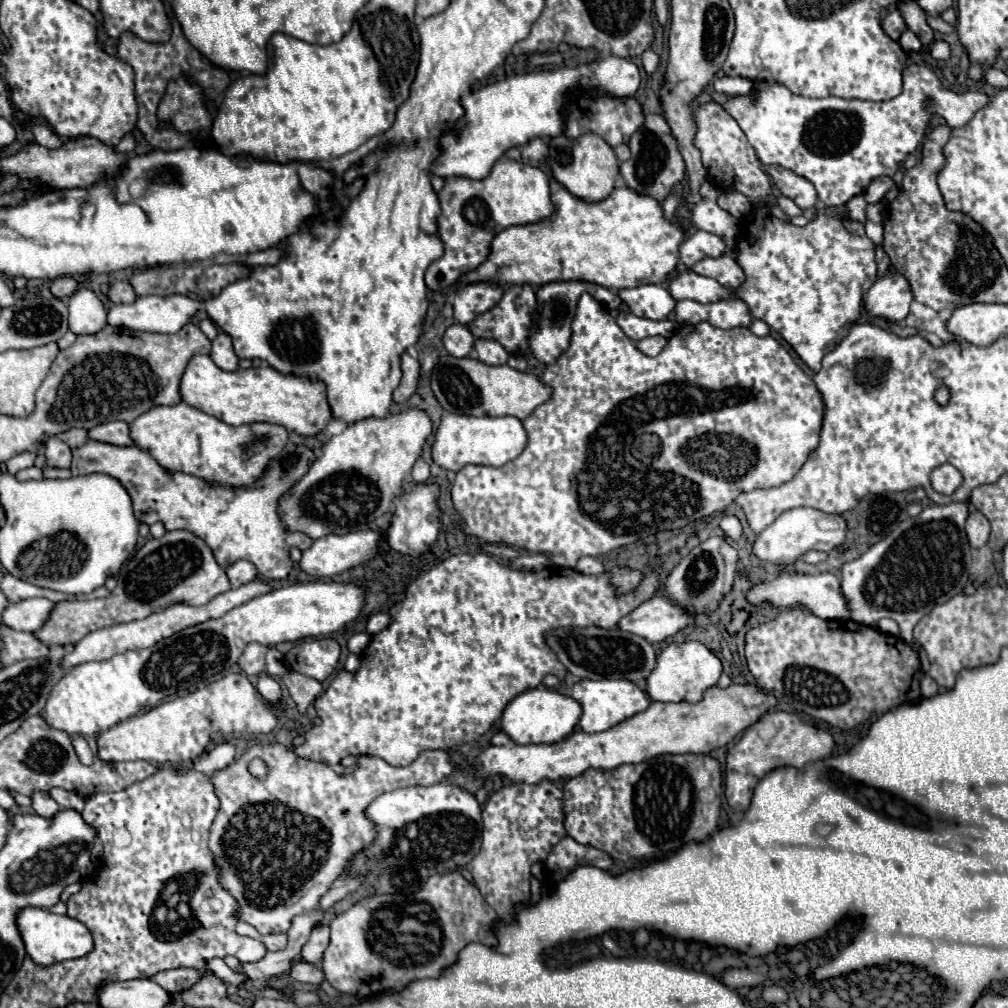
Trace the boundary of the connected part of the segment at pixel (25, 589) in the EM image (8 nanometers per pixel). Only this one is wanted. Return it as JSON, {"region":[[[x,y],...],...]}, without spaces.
{"region":[[[6,573],[4,579],[2,579],[2,591],[4,591],[4,595],[6,595],[10,601],[14,601],[14,603],[18,603],[18,601],[22,601],[22,599],[30,599],[30,597],[46,597],[46,599],[50,599],[50,601],[54,601],[54,603],[66,601],[66,599],[76,599],[76,595],[66,595],[66,593],[52,591],[52,589],[36,587],[36,585],[32,585],[32,583],[26,583],[26,581],[22,581],[22,579],[16,579],[16,577],[10,575],[10,573]]]}

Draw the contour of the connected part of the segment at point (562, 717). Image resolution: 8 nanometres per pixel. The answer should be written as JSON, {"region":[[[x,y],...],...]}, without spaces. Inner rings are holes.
{"region":[[[536,687],[536,689],[520,693],[518,697],[514,697],[508,703],[508,707],[504,709],[504,713],[500,717],[500,727],[518,745],[558,743],[560,739],[568,737],[576,729],[580,715],[582,715],[582,705],[576,699],[572,699],[570,695],[558,693],[548,687]]]}

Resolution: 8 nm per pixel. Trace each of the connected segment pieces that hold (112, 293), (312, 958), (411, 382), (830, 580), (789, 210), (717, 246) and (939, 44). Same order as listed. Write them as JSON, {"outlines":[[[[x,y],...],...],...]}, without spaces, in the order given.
{"outlines":[[[[114,281],[108,289],[108,299],[112,303],[132,303],[136,299],[136,293],[128,281]]],[[[328,925],[314,927],[308,941],[302,947],[302,959],[318,965],[322,961],[322,955],[326,951],[326,947],[328,947],[328,939],[330,939],[330,927]]],[[[404,353],[402,355],[402,381],[394,391],[394,401],[396,403],[406,403],[416,393],[418,371],[420,371],[418,361],[414,357],[410,357],[408,353]]],[[[782,571],[772,581],[756,583],[748,593],[746,599],[750,605],[758,607],[764,603],[770,603],[772,607],[806,607],[810,613],[814,613],[820,619],[848,619],[846,601],[840,593],[840,579],[834,573],[820,573],[820,575],[808,575],[798,571]]],[[[780,195],[778,197],[778,205],[780,205],[780,209],[786,213],[786,215],[790,215],[790,217],[796,217],[796,215],[802,215],[802,209],[790,199],[790,197],[784,197],[784,195]]],[[[696,231],[692,237],[688,237],[680,245],[680,261],[690,269],[696,261],[700,261],[704,255],[708,257],[718,257],[724,253],[724,243],[720,237],[706,233],[706,231]]],[[[938,39],[938,41],[934,41],[934,43],[930,45],[930,55],[932,55],[934,59],[948,59],[948,57],[950,57],[950,45],[948,45],[946,41]]]]}

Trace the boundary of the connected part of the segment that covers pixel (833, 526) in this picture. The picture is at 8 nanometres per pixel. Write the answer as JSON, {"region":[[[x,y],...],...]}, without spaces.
{"region":[[[796,507],[784,511],[772,525],[768,525],[762,533],[756,535],[754,555],[774,563],[792,563],[802,553],[816,549],[816,551],[832,551],[840,547],[846,539],[846,521],[842,515],[824,513],[810,507]]]}

